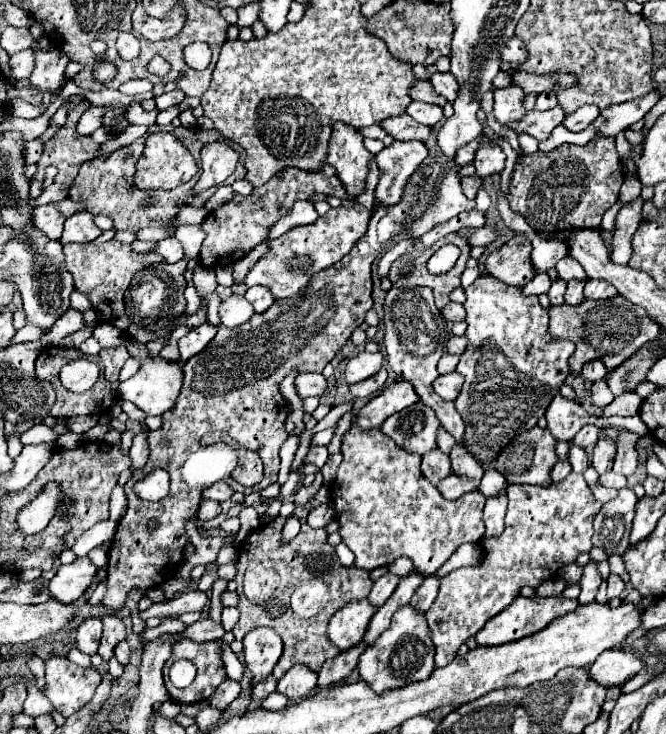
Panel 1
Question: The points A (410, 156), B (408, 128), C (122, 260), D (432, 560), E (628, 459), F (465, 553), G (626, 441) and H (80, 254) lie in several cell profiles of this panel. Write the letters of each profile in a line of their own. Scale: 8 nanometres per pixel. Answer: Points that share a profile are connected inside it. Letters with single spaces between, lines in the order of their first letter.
A
B
C H
D
E G
F

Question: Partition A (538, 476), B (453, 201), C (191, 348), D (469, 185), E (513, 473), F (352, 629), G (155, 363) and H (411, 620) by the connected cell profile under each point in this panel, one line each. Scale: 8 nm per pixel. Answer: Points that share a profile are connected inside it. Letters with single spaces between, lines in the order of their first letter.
A E
B
C
D
F
G
H

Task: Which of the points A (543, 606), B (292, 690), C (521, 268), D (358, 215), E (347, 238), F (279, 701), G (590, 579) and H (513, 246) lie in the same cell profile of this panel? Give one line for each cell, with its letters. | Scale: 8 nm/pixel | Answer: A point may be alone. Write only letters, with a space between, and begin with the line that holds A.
A
B
C H
D E
F
G

